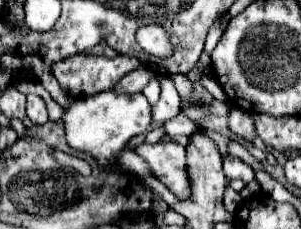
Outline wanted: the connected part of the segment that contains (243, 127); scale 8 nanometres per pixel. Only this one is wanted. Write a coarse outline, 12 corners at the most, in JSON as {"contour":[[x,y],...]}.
{"contour":[[239,108],[229,112],[228,125],[236,135],[256,139],[254,117]]}

